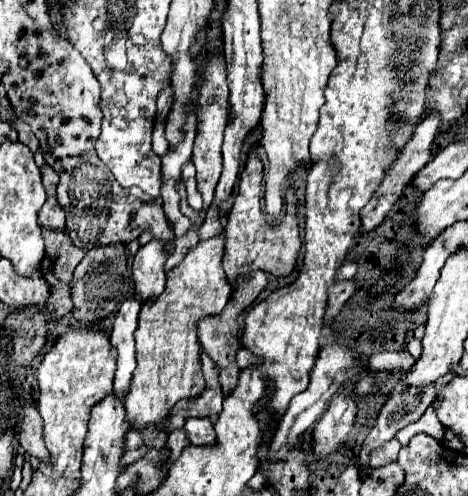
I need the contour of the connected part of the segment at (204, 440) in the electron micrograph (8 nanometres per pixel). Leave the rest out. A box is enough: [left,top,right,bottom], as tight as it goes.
[185,419,217,445]

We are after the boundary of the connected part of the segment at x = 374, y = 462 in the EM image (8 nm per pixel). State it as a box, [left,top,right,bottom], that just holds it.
[369,439,401,467]

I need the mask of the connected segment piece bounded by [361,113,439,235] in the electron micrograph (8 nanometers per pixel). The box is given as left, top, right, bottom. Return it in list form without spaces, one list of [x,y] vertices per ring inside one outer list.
[[[429,113],[429,115],[417,125],[417,129],[415,129],[415,133],[413,133],[413,137],[411,137],[411,143],[407,143],[407,145],[403,147],[403,151],[399,153],[397,161],[395,161],[391,167],[387,167],[385,177],[383,177],[383,183],[377,187],[377,191],[373,193],[373,197],[369,199],[369,203],[361,209],[361,235],[367,235],[367,233],[371,233],[373,229],[377,229],[377,225],[383,221],[383,217],[387,215],[387,211],[389,211],[389,209],[393,207],[393,203],[401,197],[401,193],[403,193],[405,185],[411,181],[411,177],[431,159],[429,149],[431,149],[431,143],[433,143],[433,139],[435,139],[435,135],[437,135],[437,129],[439,129],[439,115],[437,115],[437,113]]]

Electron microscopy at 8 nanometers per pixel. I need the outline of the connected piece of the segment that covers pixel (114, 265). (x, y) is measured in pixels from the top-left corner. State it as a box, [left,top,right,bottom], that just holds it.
[71,243,135,325]

